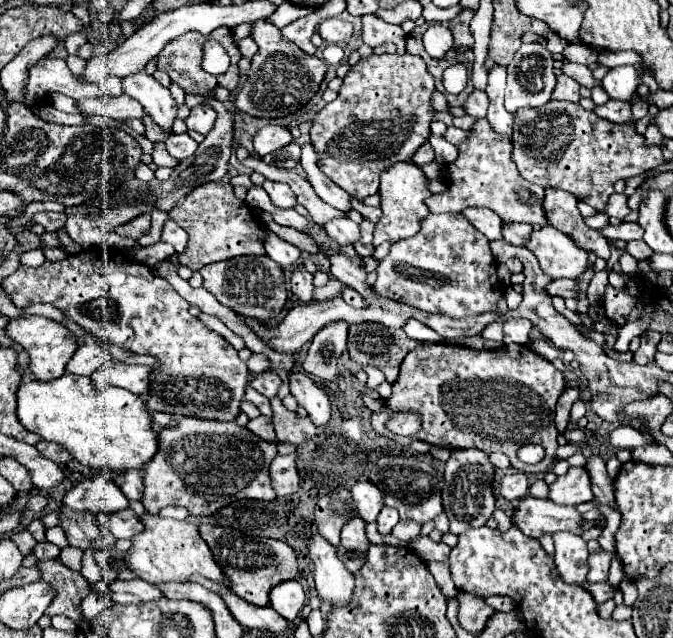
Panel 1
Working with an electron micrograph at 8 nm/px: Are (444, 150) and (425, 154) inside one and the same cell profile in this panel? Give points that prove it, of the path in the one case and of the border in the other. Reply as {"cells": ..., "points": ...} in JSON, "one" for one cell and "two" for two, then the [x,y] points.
{"cells":"two","points":[[428,142],[434,149],[435,160]]}

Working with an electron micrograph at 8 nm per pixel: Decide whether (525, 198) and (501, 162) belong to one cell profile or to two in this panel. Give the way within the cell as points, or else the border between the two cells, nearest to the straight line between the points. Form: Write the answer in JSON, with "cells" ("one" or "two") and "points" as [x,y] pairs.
{"cells":"one","points":[[514,179]]}

